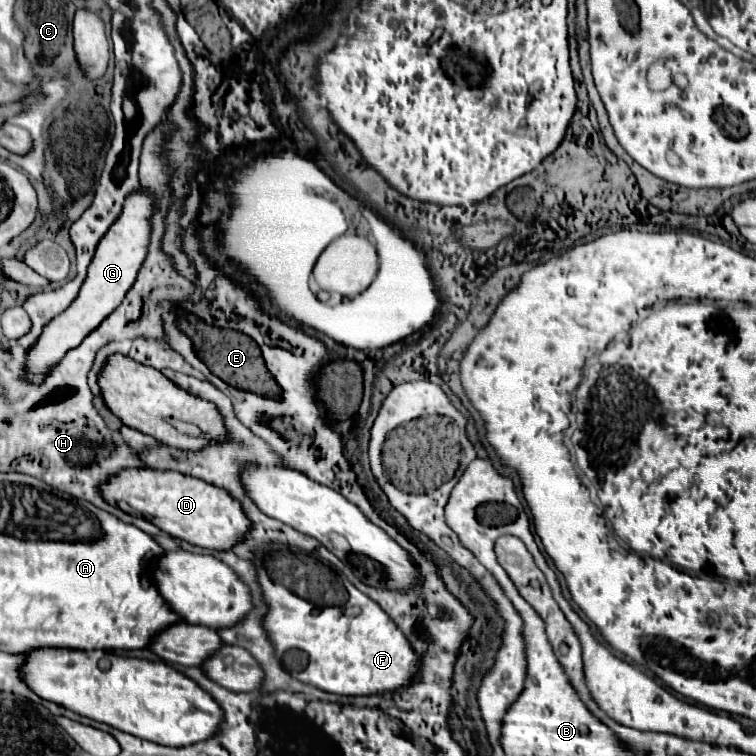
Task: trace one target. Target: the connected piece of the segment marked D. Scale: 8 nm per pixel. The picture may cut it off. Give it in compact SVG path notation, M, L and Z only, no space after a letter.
M129 468L119 472L119 476L111 476L111 480L103 484L103 500L117 508L123 506L125 512L145 518L173 538L207 550L229 550L243 540L251 524L241 504L223 488L215 488L193 476L155 468Z

